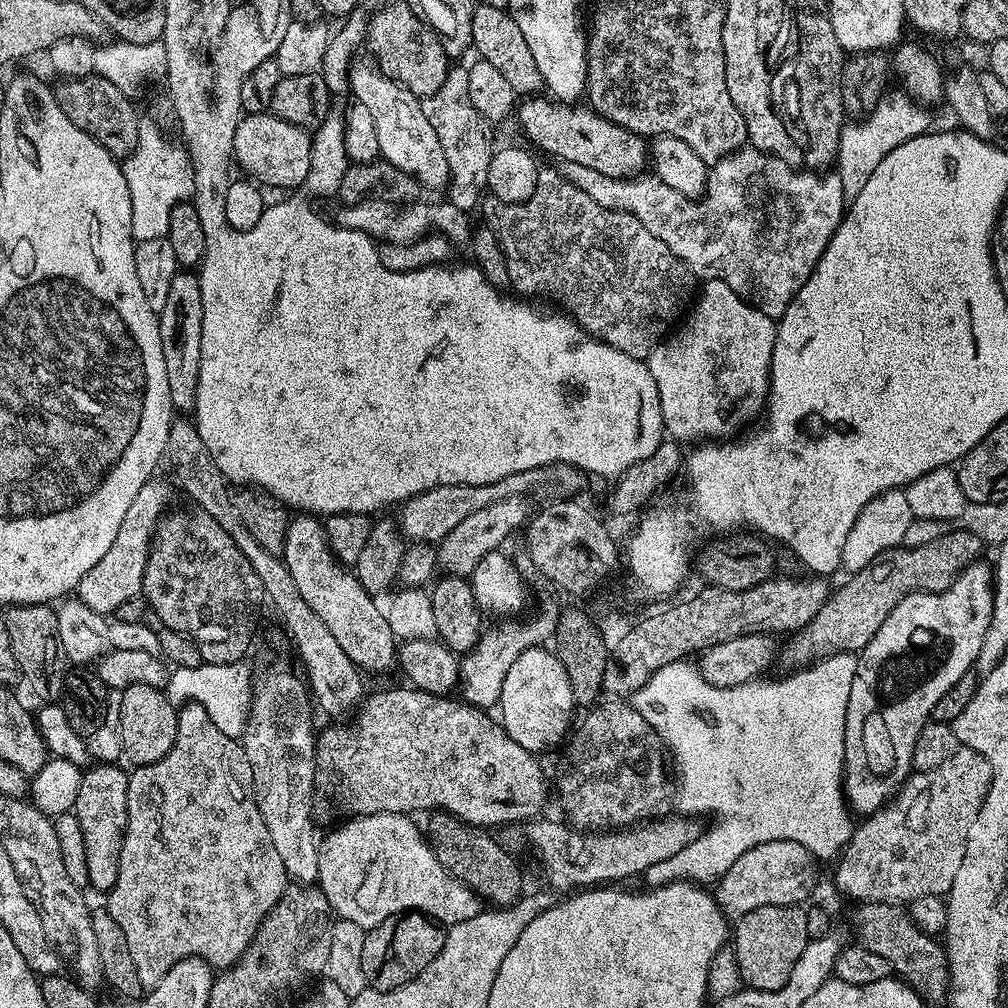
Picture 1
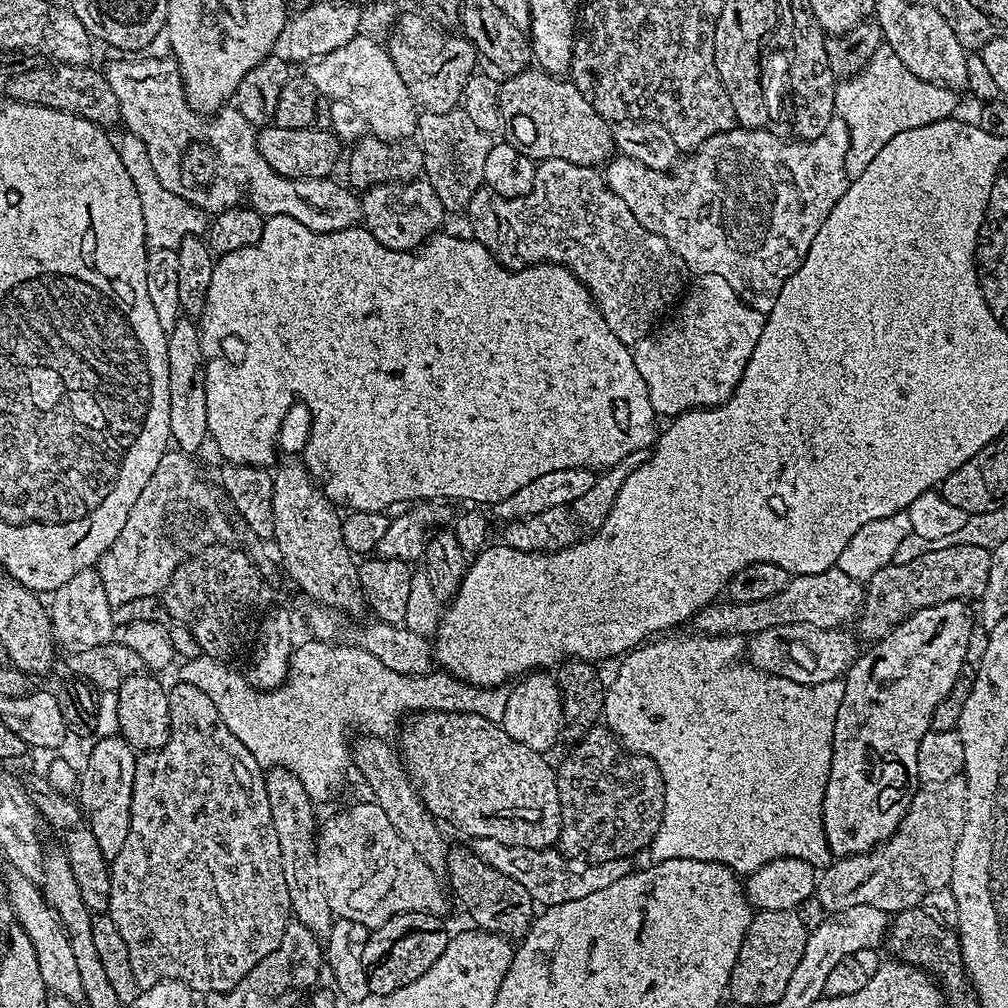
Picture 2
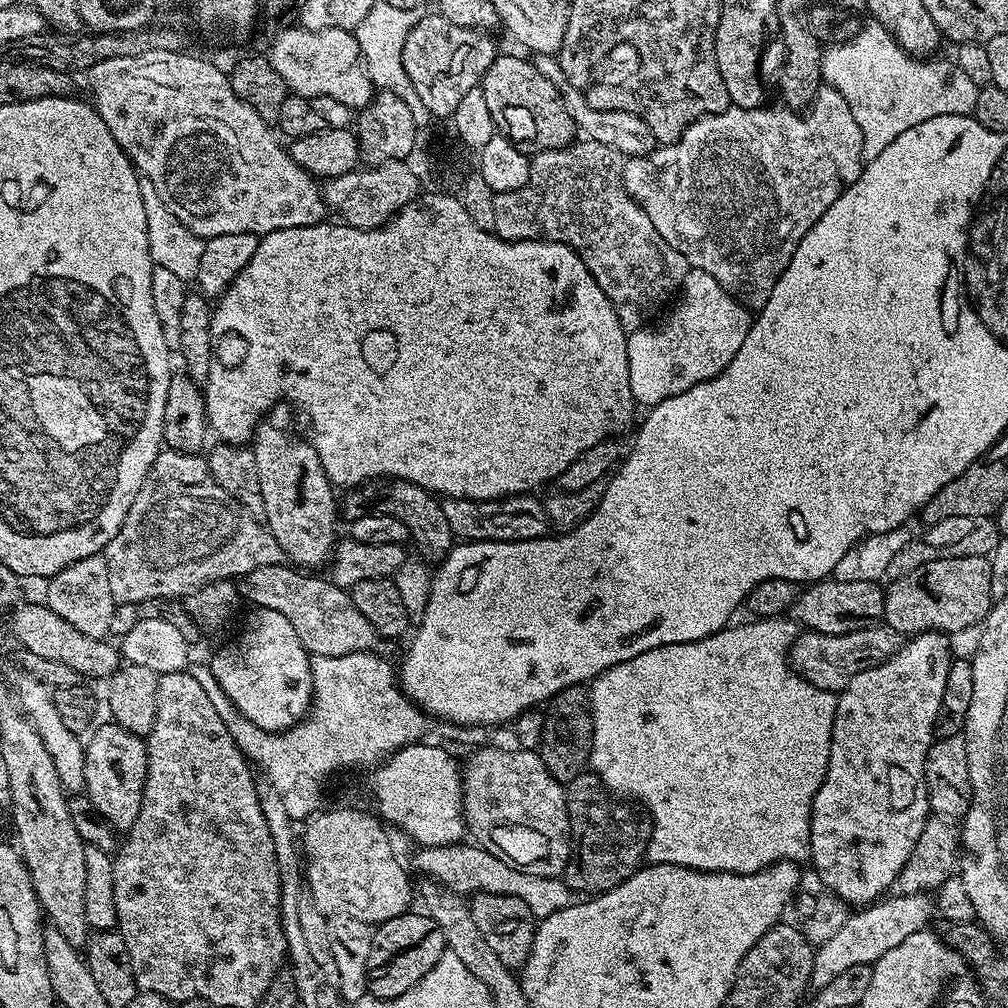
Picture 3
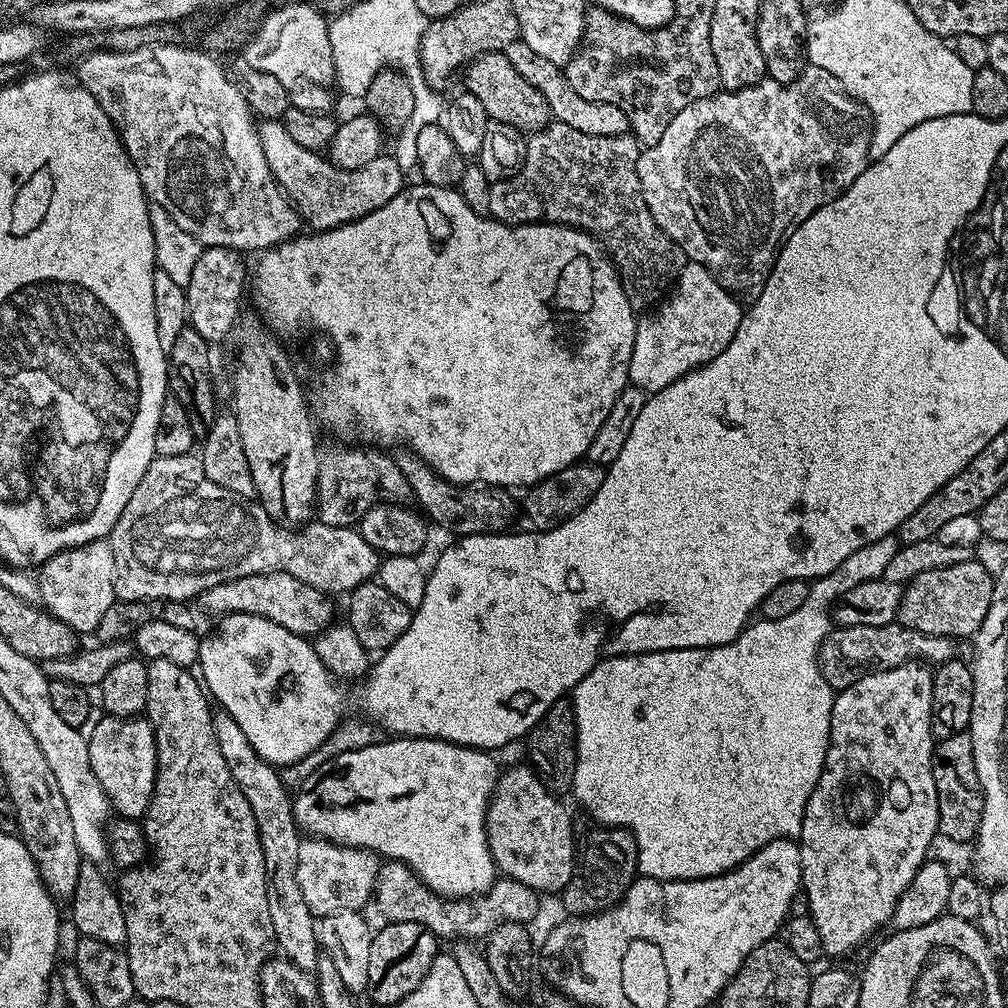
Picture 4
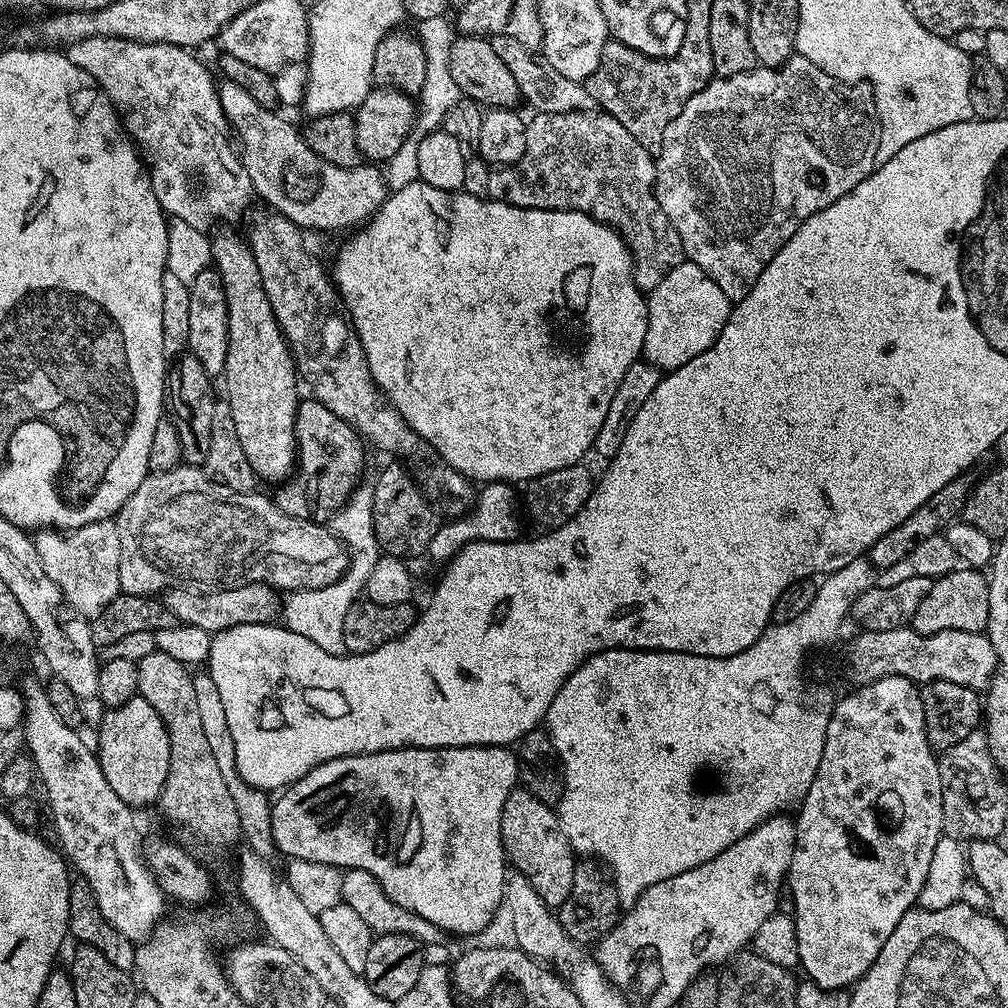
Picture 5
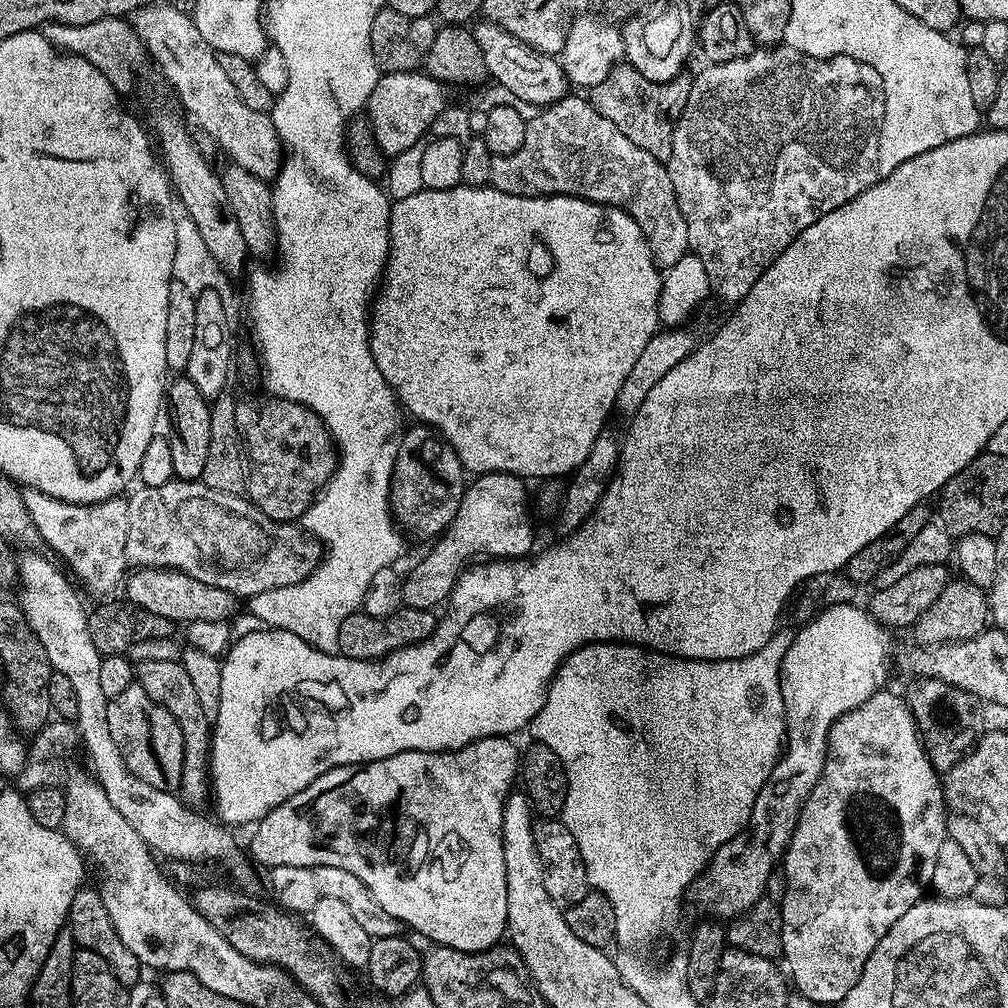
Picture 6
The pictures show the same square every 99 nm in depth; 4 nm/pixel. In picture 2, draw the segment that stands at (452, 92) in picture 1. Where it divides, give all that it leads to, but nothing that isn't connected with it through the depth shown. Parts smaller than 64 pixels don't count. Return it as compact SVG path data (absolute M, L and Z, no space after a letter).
M457 106L448 112L424 112L418 120L418 143L424 152L423 175L434 186L434 194L438 194L445 213L463 213L470 198L485 187L485 163L494 145L493 137L478 130L463 107Z

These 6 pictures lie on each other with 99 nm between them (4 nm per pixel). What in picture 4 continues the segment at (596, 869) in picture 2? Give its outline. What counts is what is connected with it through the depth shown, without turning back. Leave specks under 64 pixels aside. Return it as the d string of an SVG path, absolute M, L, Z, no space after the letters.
M397 860L381 863L376 876L374 904L387 921L418 922L426 926L437 939L454 938L453 940L480 940L504 923L524 924L532 920L539 910L537 893L517 880L502 876L494 880L491 887L481 897L461 897L457 901L443 900L429 890L413 874L412 869Z

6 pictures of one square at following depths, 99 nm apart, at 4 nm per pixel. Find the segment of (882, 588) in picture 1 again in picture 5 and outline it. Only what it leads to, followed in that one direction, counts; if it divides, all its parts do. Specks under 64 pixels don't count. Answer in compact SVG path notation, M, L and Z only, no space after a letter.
M958 566L950 574L937 576L930 586L930 594L922 598L914 614L911 628L918 634L929 636L942 630L984 632L990 618L990 590L988 576L979 568Z

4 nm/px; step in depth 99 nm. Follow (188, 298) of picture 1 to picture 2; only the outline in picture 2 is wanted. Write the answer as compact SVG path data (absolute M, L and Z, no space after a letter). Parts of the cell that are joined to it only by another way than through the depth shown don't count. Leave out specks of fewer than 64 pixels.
M181 318L176 321L174 330L167 332L166 362L170 374L170 440L179 451L196 454L209 439L206 422L206 370L204 369L204 351L200 345L199 327L191 319Z

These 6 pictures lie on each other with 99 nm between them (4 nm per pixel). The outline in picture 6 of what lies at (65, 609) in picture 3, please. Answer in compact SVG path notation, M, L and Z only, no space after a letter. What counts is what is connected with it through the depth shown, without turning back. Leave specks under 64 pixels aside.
M29 487L23 489L23 496L26 510L30 510L34 526L38 526L41 541L49 544L68 563L67 571L81 585L84 583L92 592L108 592L125 579L124 568L129 567L126 558L127 499L111 496L97 504L71 504Z

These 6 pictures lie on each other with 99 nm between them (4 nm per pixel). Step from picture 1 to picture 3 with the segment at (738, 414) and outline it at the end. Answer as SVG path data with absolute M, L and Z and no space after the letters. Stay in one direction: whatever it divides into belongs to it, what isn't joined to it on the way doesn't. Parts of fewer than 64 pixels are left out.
M689 267L686 278L678 289L678 299L671 308L672 313L665 320L657 319L655 322L633 327L634 330L628 332L626 358L630 366L632 399L637 405L651 406L666 398L674 398L674 394L682 394L690 390L690 386L698 386L698 382L706 382L722 374L722 370L730 366L734 354L738 354L742 342L746 342L746 334L754 319L753 313L739 300L735 300L726 289L718 286L717 280L710 278L706 270L698 270L694 267Z

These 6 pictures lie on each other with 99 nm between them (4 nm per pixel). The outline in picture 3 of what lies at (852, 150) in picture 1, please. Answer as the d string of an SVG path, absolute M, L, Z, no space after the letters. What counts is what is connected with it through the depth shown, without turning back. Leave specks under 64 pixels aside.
M877 22L865 23L857 36L852 37L850 40L845 40L843 44L834 44L823 49L820 68L823 83L830 88L834 86L842 86L844 88L844 86L850 86L850 84L856 86L856 104L850 106L850 110L856 110L854 122L858 122L858 126L862 130L862 154L864 155L865 161L878 158L878 154L882 154L882 150L886 150L886 146L890 146L890 142L894 142L894 138L898 138L898 134L906 134L906 130L910 130L910 126L918 126L918 122L930 122L930 118L942 118L943 116L972 116L978 87L970 80L969 75L961 70L958 64L951 59L948 59L949 61L932 59L936 58L921 58L908 53L895 40L892 34Z

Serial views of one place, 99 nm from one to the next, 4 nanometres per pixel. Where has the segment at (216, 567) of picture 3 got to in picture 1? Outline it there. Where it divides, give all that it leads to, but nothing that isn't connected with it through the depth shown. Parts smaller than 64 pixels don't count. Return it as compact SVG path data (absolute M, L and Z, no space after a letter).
M153 478L146 482L146 486L142 486L142 490L138 490L138 494L134 494L134 503L130 505L130 510L126 510L126 518L122 518L122 526L118 526L118 534L114 537L110 550L102 554L95 566L86 570L82 582L77 586L75 595L99 616L115 614L122 602L130 602L141 595L148 550L152 546L158 521L169 511L168 503L172 500L173 485L169 484L159 478Z

